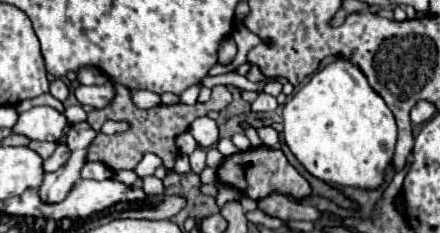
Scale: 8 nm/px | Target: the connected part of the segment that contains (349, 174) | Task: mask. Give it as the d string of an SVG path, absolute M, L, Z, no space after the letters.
M336 58L322 70L314 72L308 84L294 92L294 96L284 104L284 136L294 156L312 176L340 186L378 188L384 180L384 170L394 156L396 120L382 96L372 90L360 66L352 64L348 58Z

